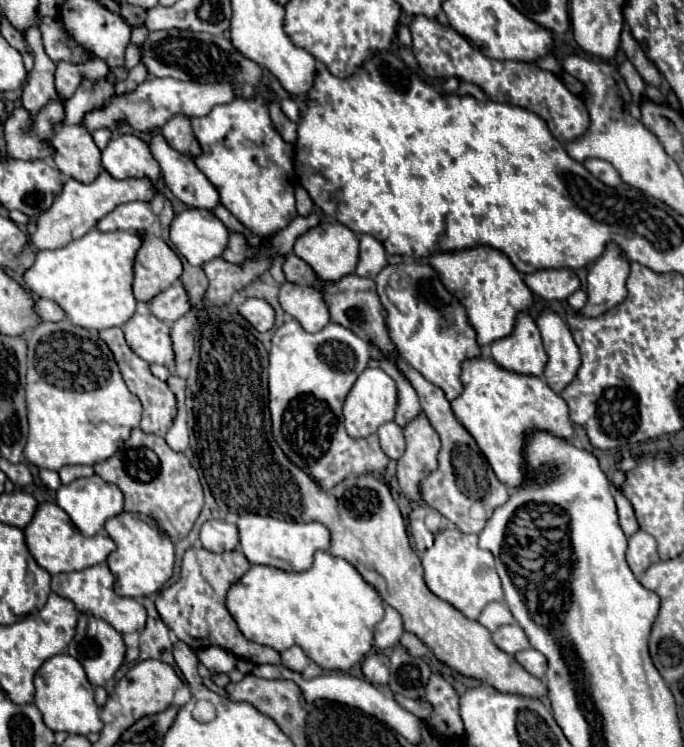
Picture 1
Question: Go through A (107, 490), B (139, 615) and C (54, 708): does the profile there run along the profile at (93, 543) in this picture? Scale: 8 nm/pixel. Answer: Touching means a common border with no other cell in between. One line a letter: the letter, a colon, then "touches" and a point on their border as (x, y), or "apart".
A: touches (75, 524)
B: touches (81, 569)
C: apart

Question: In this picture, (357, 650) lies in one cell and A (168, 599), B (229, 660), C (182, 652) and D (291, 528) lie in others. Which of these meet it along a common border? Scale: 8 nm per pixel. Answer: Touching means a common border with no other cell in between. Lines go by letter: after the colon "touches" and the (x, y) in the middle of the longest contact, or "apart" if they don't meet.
A: touches (237, 623)
B: apart
C: apart
D: touches (291, 570)

